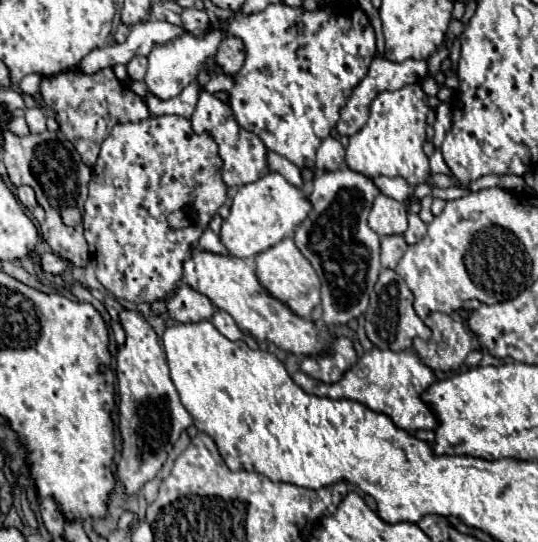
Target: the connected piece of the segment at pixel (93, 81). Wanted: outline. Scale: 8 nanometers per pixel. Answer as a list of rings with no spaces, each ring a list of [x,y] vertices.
[[[105,68],[93,76],[77,70],[49,76],[41,82],[41,96],[45,104],[55,110],[61,132],[75,144],[81,160],[87,166],[95,164],[101,142],[109,136],[109,130],[115,124],[141,122],[149,118],[149,110],[141,96],[137,96],[123,82],[119,82],[111,68]]]

